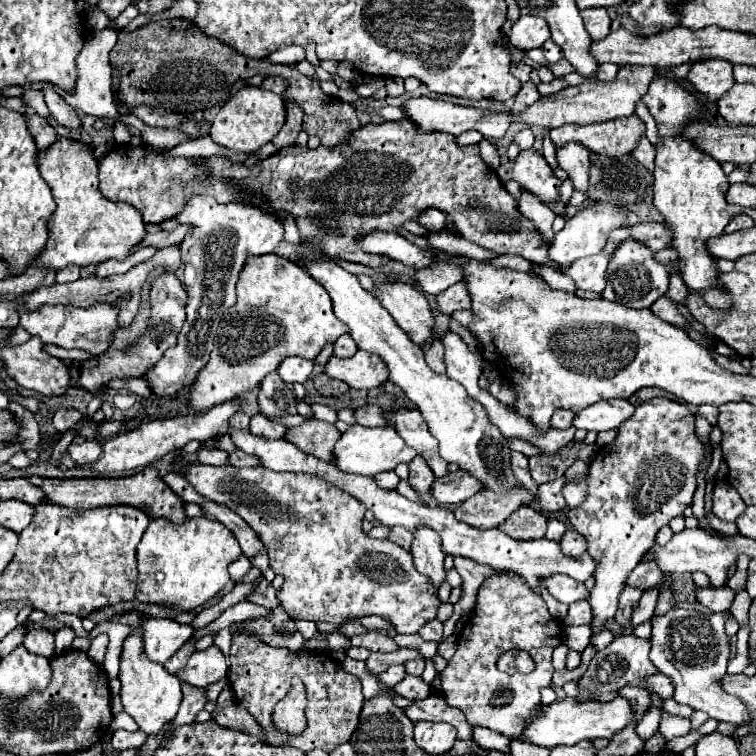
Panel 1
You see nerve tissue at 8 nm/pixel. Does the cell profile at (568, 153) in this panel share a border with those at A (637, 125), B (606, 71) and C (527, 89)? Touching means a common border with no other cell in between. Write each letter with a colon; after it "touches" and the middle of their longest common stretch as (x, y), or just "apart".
A: touches (576, 142)
B: apart
C: apart

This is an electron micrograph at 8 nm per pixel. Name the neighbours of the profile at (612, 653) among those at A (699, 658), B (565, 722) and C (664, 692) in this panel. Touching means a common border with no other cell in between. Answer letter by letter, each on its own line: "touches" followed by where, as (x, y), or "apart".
A: touches (649, 656)
B: touches (583, 699)
C: touches (641, 677)

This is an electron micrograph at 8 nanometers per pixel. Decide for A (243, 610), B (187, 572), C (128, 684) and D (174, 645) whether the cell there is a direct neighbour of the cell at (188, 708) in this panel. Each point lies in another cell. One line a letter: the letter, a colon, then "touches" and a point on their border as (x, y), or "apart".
A: apart
B: apart
C: touches (181, 700)
D: apart

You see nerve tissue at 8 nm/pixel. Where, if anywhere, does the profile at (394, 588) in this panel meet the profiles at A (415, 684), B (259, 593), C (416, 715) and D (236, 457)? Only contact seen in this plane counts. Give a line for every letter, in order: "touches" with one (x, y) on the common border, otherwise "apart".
A: apart
B: touches (277, 597)
C: apart
D: touches (244, 467)

